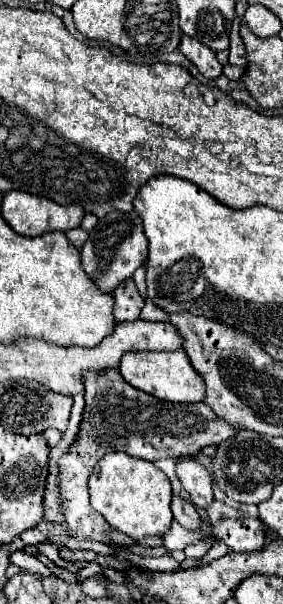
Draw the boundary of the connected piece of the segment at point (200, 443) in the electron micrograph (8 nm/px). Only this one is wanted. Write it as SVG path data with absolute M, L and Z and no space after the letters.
M109 369L107 373L87 373L85 375L85 411L83 411L83 421L81 421L81 431L77 435L77 441L59 459L59 469L63 469L63 477L59 477L59 487L63 489L63 497L67 497L67 527L69 535L77 539L91 539L107 545L115 545L117 531L89 505L89 493L87 493L87 479L95 463L107 453L107 451L125 451L133 457L147 459L147 461L159 461L167 457L183 457L183 455L197 455L203 447L207 445L219 445L231 437L237 435L239 427L227 423L225 419L217 417L211 407L205 403L169 403L169 401L159 401L157 397L151 397L139 389L133 389L119 373L119 369Z

